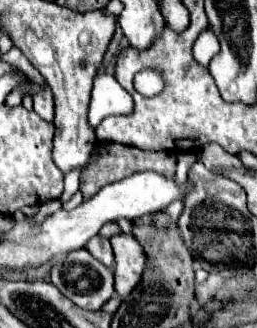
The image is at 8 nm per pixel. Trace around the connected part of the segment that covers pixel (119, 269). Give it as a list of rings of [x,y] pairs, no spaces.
[[[127,233],[113,235],[109,241],[115,251],[115,259],[117,259],[115,291],[121,297],[125,297],[141,281],[141,273],[145,269],[145,253],[143,253],[143,247],[135,241],[135,237],[127,235]]]

